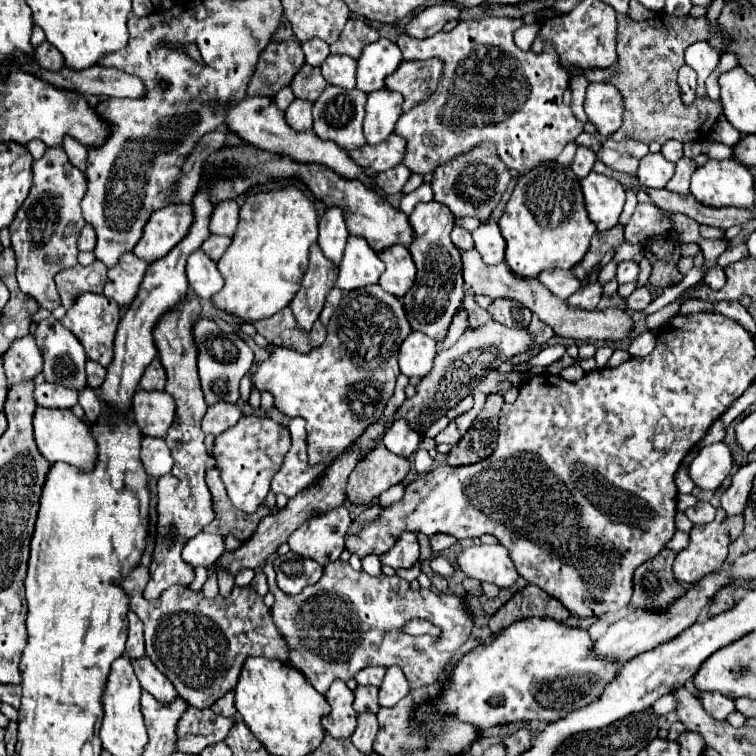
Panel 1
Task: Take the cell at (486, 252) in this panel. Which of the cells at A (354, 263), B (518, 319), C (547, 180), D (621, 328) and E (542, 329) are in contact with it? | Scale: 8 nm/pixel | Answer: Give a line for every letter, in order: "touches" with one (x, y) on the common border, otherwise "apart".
A: apart
B: apart
C: touches (503, 239)
D: touches (483, 260)
E: apart

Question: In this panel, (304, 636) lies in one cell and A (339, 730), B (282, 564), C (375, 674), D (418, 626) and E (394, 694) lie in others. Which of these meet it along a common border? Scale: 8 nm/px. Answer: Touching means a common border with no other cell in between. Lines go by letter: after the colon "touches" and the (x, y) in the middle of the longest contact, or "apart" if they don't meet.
A: touches (333, 682)
B: touches (301, 590)
C: touches (369, 666)
D: touches (421, 634)
E: touches (402, 672)

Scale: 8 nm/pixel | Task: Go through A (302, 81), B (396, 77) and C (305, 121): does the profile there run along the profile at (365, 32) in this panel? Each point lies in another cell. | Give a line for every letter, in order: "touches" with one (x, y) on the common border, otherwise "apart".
A: apart
B: apart
C: apart

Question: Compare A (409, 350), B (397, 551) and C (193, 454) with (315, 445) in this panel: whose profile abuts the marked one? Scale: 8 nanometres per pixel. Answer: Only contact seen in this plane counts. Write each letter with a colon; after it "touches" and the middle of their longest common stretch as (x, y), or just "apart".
A: touches (398, 352)
B: apart
C: apart

